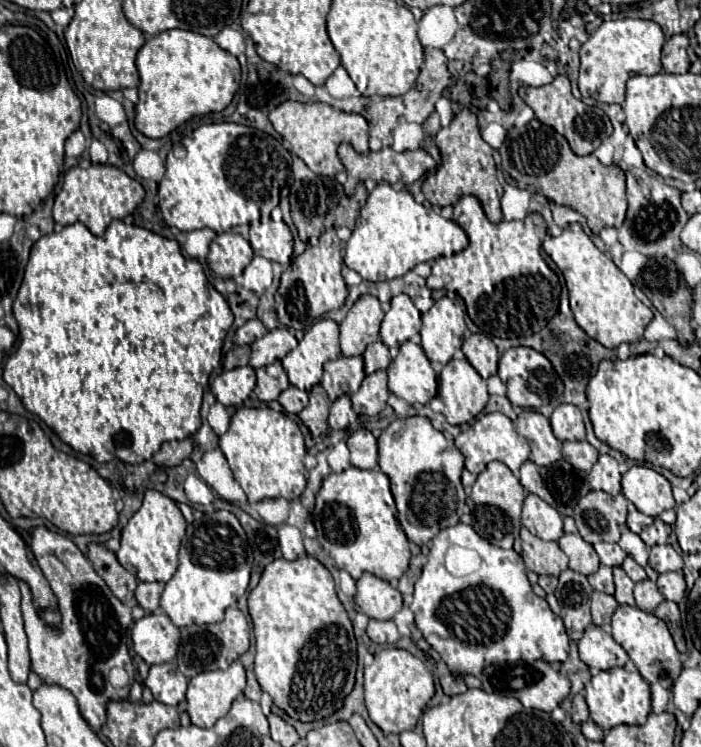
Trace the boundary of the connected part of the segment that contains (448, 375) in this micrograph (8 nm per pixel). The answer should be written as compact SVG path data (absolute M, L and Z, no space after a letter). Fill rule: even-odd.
M451 359L439 375L439 397L445 403L445 419L451 425L469 423L487 405L487 385L467 359Z

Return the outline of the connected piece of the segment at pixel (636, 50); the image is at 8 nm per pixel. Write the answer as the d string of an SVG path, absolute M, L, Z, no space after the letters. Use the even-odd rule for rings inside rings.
M619 19L603 21L601 27L583 43L579 52L578 88L583 97L603 103L623 103L625 83L633 75L661 73L661 47L665 43L663 31L657 23L647 19Z

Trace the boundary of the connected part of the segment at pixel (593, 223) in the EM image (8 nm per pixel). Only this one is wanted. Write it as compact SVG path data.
M533 119L525 127L513 127L499 149L501 171L507 183L527 189L531 193L543 193L549 201L567 205L585 215L593 235L599 235L603 227L621 227L627 212L625 173L621 167L605 167L593 155L579 157L571 151L567 139L555 129Z

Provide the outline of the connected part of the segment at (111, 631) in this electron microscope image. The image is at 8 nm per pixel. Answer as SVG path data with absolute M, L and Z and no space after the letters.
M33 527L29 531L29 545L51 585L51 591L57 597L57 609L61 613L59 625L47 625L33 603L31 589L25 581L17 579L23 595L21 609L29 637L33 671L43 679L43 683L59 683L69 689L79 701L81 715L97 731L107 719L107 703L113 699L125 699L129 695L129 687L119 689L119 693L111 687L109 671L113 667L123 667L127 673L135 673L125 643L127 629L133 623L131 609L113 595L107 583L95 573L87 557L65 535L47 527Z

